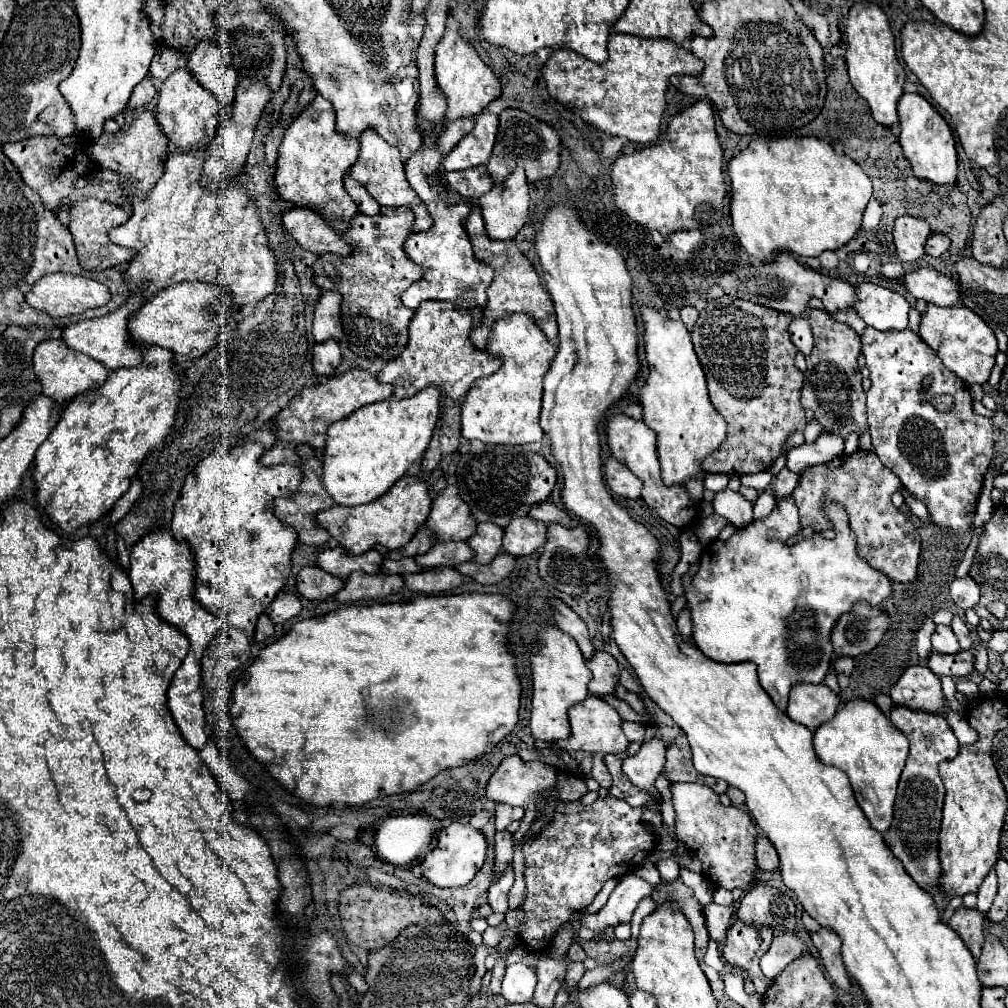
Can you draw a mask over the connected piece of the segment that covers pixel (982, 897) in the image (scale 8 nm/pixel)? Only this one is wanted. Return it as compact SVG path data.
M991 869L989 875L983 879L979 891L977 891L977 897L979 897L977 909L981 913L987 913L989 911L989 907L991 907L991 903L995 899L995 893L997 893L997 873L995 873L995 869Z

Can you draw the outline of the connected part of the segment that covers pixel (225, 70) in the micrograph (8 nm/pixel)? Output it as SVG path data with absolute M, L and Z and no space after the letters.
M201 41L189 55L187 67L197 81L217 97L221 107L233 103L237 71L231 57L225 55L213 41Z

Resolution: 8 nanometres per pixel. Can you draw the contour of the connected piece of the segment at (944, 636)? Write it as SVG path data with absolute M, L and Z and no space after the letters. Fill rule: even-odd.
M937 625L931 641L933 641L933 651L937 653L959 653L961 651L957 637L947 625Z

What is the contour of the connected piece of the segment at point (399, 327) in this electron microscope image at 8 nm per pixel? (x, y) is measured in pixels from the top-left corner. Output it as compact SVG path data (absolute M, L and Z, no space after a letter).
M381 207L381 213L375 215L375 217L367 217L367 215L359 213L353 219L351 229L347 229L347 233L345 233L345 239L355 247L353 253L347 255L347 257L333 255L333 253L321 255L315 263L315 267L313 267L315 269L315 285L321 291L331 289L331 291L341 293L341 297L343 297L341 323L343 323L343 331L345 331L345 339L347 339L349 349L355 355L367 357L367 359L371 359L373 363L379 363L379 365L385 365L391 359L395 359L399 353L403 353L403 349L407 345L407 339L409 339L407 327L409 327L409 321L411 321L415 311L407 309L401 303L401 293L409 285L419 281L419 277L421 277L419 265L415 265L405 255L405 249L403 249L407 237L413 231L413 223L415 223L415 215L407 207L395 207L395 209Z

